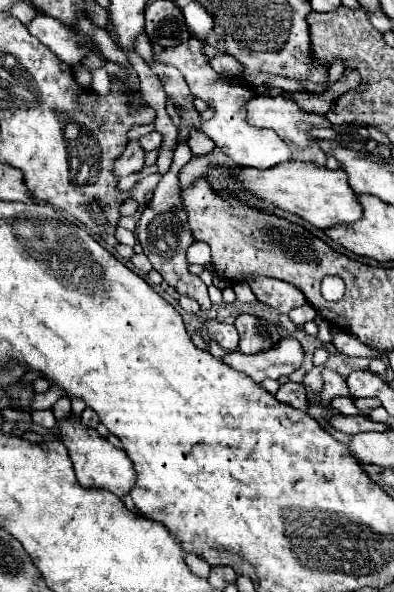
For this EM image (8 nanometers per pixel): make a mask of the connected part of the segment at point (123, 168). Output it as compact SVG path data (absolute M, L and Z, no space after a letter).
M130 141L126 151L118 159L118 163L114 165L114 173L124 177L124 175L140 171L144 167L144 157L146 157L146 151L140 147L140 143L138 141Z

